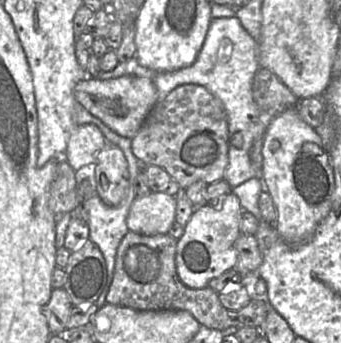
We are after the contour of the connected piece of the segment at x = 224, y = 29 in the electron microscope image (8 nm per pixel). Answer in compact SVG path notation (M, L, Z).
M237 16L213 18L208 28L203 46L195 62L171 72L160 72L142 66L136 57L125 63L119 63L113 70L101 72L96 78L115 79L122 76L146 77L153 81L158 101L164 100L170 92L184 84L196 84L205 87L219 98L226 110L229 131L228 165L223 180L235 188L245 181L257 177L257 171L250 160L250 150L257 140L263 140L266 129L278 111L264 111L253 99L252 83L260 68L258 43L242 26Z

